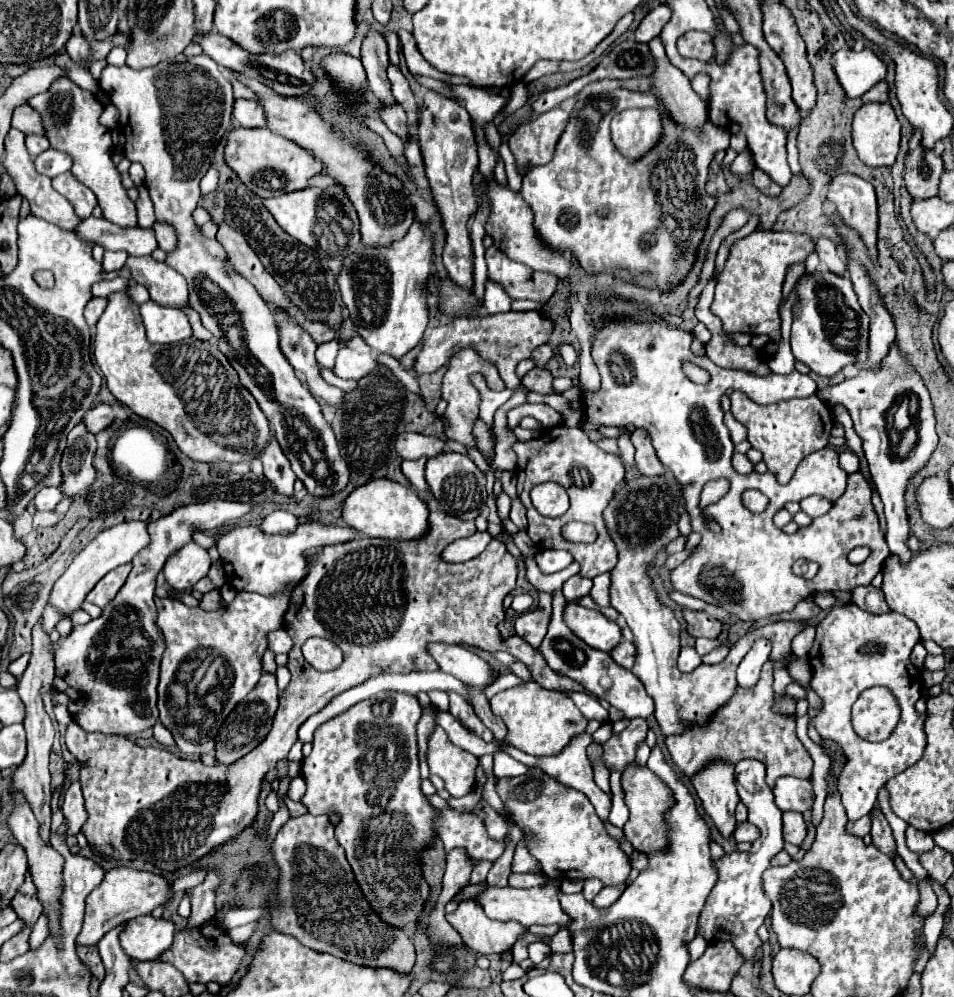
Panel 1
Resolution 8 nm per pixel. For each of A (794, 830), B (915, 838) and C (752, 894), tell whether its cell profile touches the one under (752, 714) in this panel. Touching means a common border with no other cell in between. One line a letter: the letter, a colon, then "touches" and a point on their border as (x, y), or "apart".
A: apart
B: apart
C: touches (764, 768)

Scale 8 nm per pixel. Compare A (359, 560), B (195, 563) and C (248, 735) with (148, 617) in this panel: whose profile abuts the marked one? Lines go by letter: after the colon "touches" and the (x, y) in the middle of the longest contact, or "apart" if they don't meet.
A: touches (98, 731)
B: touches (175, 554)
C: apart

